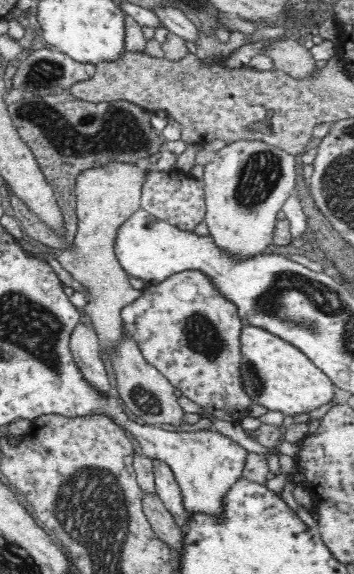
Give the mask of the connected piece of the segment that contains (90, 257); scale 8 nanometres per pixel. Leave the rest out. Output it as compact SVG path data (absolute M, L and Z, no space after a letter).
M113 162L109 166L91 168L77 176L74 186L78 218L76 234L70 249L57 258L63 269L87 290L84 310L98 334L103 356L107 356L111 363L125 338L122 311L139 298L142 291L131 286L130 274L121 267L117 259L117 234L124 222L141 208L141 186L149 172L149 169L141 169L138 164Z

